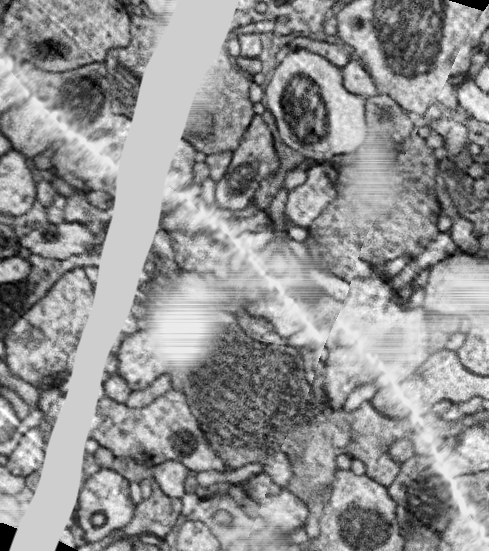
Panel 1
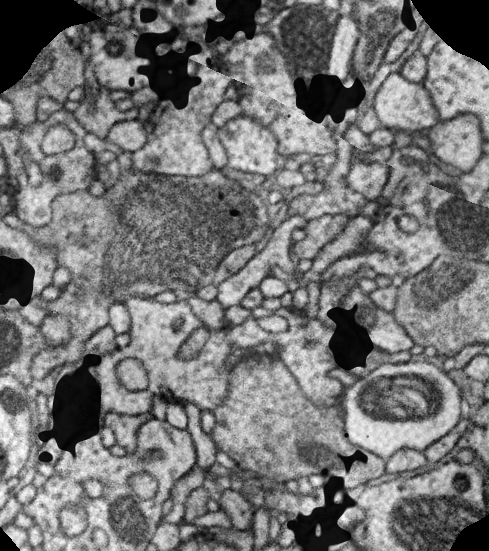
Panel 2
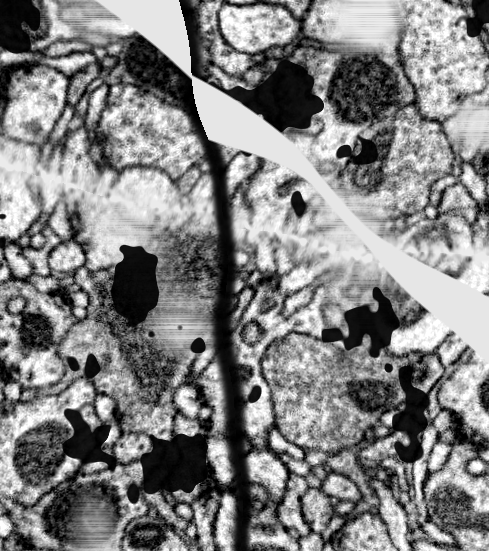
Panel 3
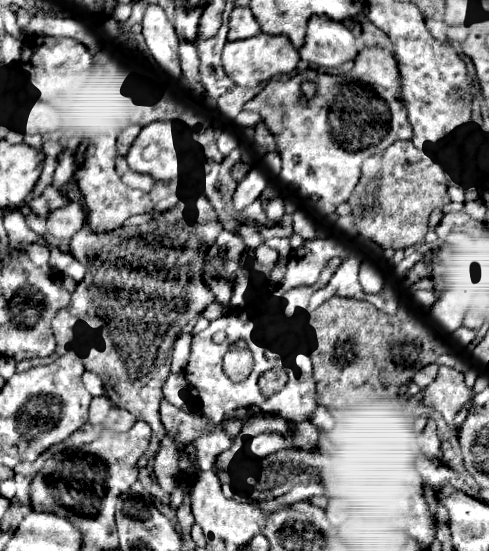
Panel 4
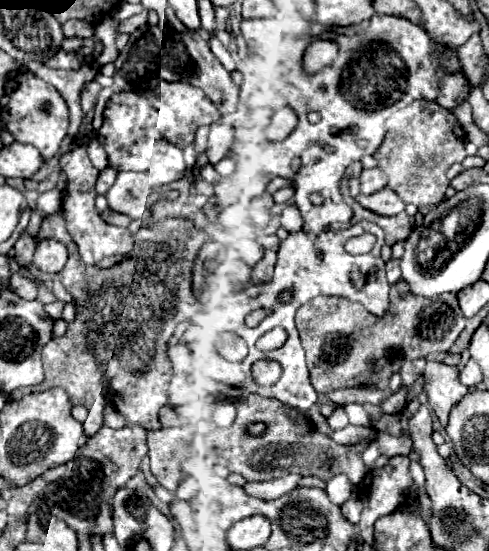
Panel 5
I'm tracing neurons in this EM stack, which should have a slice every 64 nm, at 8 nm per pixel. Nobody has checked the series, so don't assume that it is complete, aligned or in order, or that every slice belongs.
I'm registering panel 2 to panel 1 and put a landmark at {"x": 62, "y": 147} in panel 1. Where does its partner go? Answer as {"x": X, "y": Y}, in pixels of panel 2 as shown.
{"x": 424, "y": 164}

